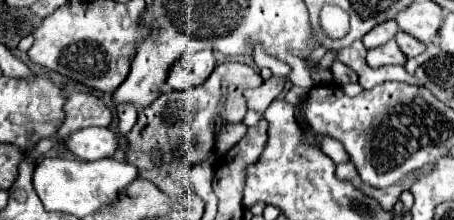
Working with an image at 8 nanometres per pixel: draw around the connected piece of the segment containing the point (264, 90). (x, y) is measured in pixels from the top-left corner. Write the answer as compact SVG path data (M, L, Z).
M273 76L273 78L269 78L269 80L265 80L259 88L253 88L253 90L243 92L243 96L245 96L245 100L247 100L247 108L249 108L249 110L255 110L255 112L259 112L259 114L265 114L267 106L269 106L275 98L279 98L279 94L283 92L283 88L285 88L285 78Z

